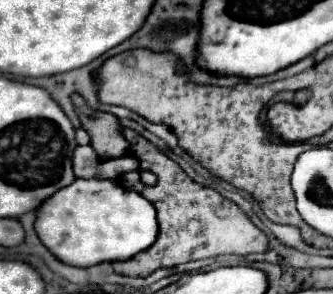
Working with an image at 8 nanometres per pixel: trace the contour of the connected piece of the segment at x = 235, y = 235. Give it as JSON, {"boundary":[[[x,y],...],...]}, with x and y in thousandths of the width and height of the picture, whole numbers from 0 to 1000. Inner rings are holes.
{"boundary":[[[375,439],[375,466],[393,486],[393,520],[417,548],[417,575],[375,595],[381,636],[405,636],[417,622],[417,650],[441,684],[471,711],[477,752],[477,813],[459,840],[423,854],[381,888],[339,895],[339,915],[381,942],[441,942],[459,922],[495,908],[526,908],[562,888],[628,881],[658,867],[748,867],[748,861],[796,861],[802,854],[802,799],[760,765],[760,752],[688,677],[658,663],[640,636],[586,622],[526,548],[514,548],[489,514],[459,500],[447,480],[423,473],[405,446]],[[423,582],[459,582],[471,595],[471,622],[459,636],[429,629],[417,616]]]}

